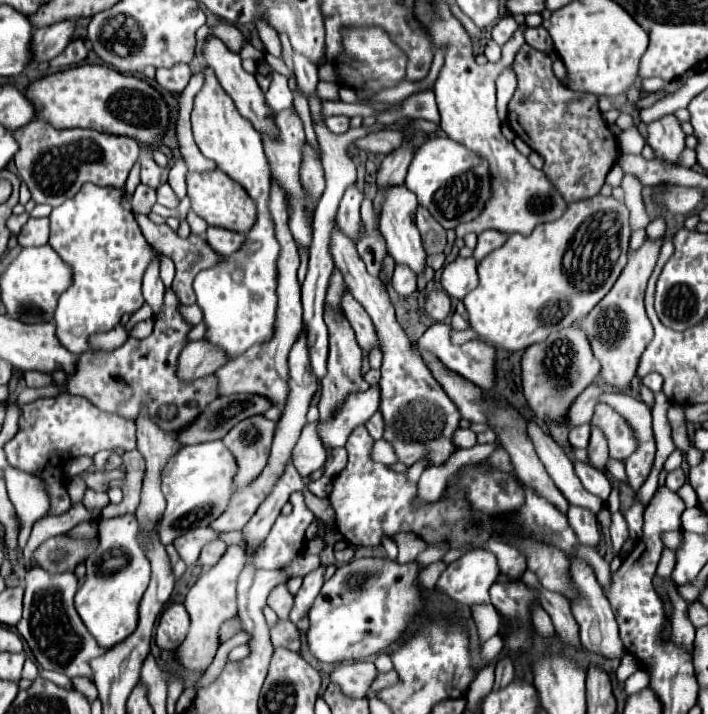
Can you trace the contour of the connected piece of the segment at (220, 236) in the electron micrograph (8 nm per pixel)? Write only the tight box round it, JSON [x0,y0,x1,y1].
[206,226,246,256]

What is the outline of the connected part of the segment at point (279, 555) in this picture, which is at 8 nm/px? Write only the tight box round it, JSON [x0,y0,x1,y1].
[254,492,316,570]

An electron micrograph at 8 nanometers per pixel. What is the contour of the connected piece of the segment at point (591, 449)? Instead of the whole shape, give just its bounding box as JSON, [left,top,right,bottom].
[588,428,608,470]

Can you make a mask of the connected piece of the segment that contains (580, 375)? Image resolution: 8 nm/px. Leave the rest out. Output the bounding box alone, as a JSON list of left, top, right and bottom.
[522,326,600,424]

